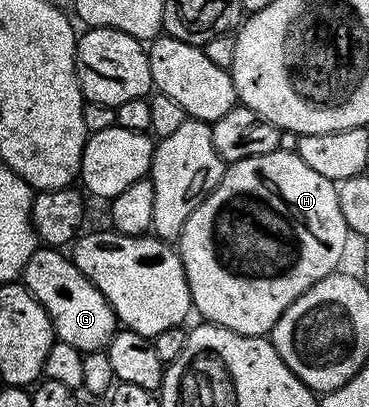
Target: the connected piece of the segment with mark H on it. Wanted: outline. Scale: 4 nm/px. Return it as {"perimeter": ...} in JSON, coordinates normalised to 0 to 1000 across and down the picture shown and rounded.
{"perimeter":[[[748,371],[729,381],[696,381],[686,391],[631,396],[607,413],[593,457],[542,499],[534,518],[523,518],[523,528],[512,528],[480,595],[480,619],[496,641],[496,663],[512,695],[526,767],[542,769],[550,776],[542,781],[553,791],[596,799],[667,828],[724,828],[745,806],[756,776],[799,737],[816,725],[827,725],[827,715],[837,715],[837,705],[848,705],[848,695],[881,686],[894,671],[905,671],[921,658],[919,639],[927,636],[930,619],[940,612],[940,582],[946,585],[946,565],[935,548],[935,528],[924,528],[924,499],[913,489],[911,447],[881,440],[881,430],[867,430],[862,420],[848,420],[848,410],[837,410],[837,400],[827,400],[810,386],[808,373]]]}

